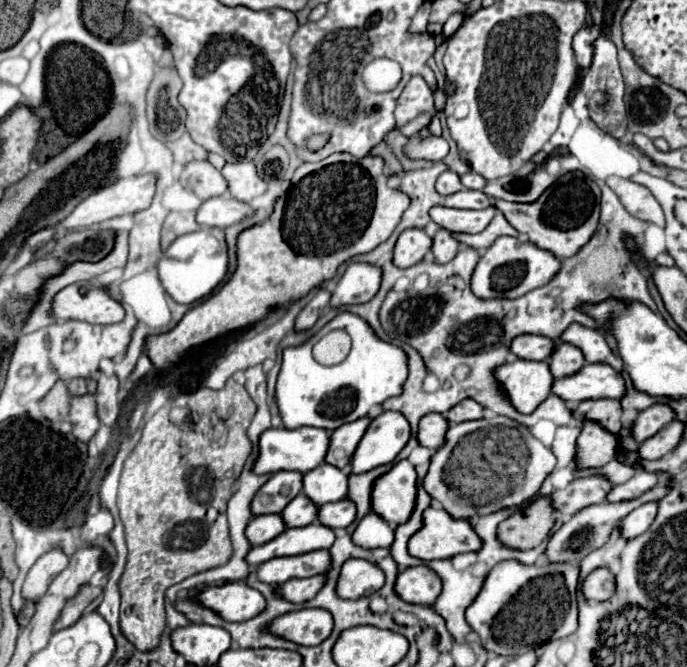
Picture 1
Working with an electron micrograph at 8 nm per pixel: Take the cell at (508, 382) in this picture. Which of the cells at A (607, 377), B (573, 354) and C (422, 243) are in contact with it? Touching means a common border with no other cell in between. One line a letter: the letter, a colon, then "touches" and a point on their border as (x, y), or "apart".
A: touches (552, 386)
B: touches (551, 369)
C: apart

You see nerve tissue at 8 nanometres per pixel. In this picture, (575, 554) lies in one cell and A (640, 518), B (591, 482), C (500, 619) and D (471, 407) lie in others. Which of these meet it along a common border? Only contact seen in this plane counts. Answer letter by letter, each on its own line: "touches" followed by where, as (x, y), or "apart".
A: touches (636, 508)
B: touches (587, 506)
C: touches (559, 562)
D: apart

